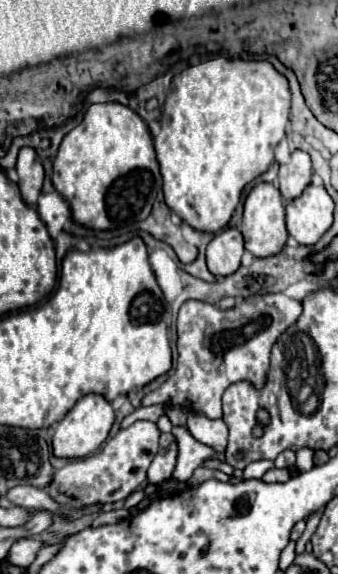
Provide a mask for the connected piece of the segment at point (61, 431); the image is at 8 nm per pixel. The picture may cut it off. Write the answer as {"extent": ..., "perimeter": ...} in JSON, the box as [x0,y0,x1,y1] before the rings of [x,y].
{"extent":[53,394,115,458],"perimeter":[[[87,394],[83,396],[73,410],[57,424],[55,434],[53,434],[53,454],[57,458],[85,458],[89,454],[93,454],[109,436],[109,430],[115,422],[115,412],[111,408],[111,404],[99,396],[99,394]]]}

